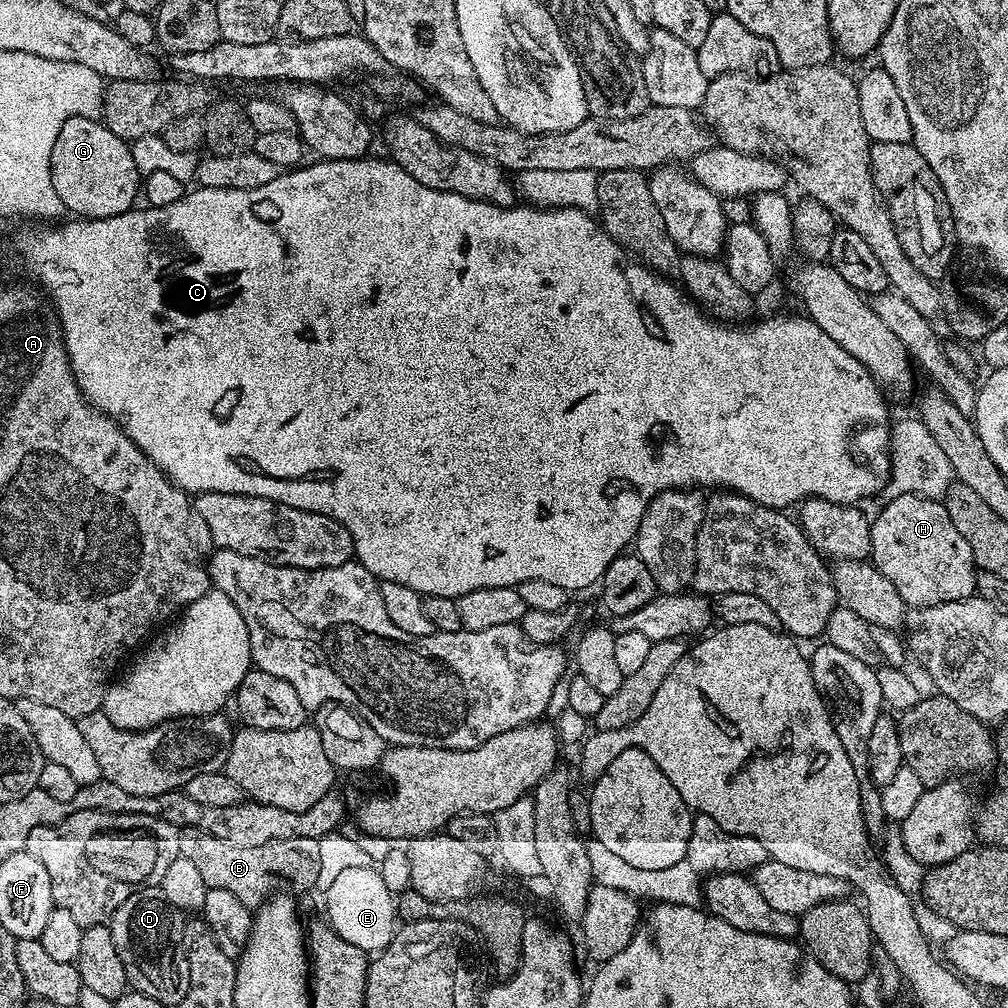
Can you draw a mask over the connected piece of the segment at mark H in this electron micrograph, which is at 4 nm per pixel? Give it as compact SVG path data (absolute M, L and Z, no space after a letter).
M902 494L887 501L872 520L871 563L898 590L909 609L958 602L973 595L978 571L970 542L950 522L943 503L925 496Z

